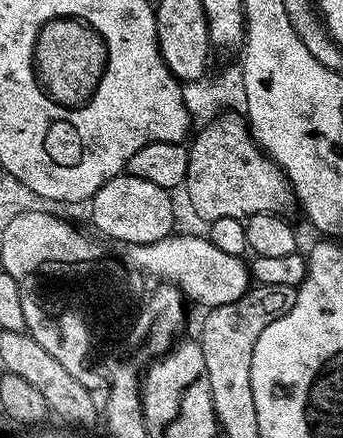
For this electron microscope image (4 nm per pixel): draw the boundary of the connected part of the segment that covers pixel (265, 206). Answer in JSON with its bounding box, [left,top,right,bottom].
[188,113,294,224]

